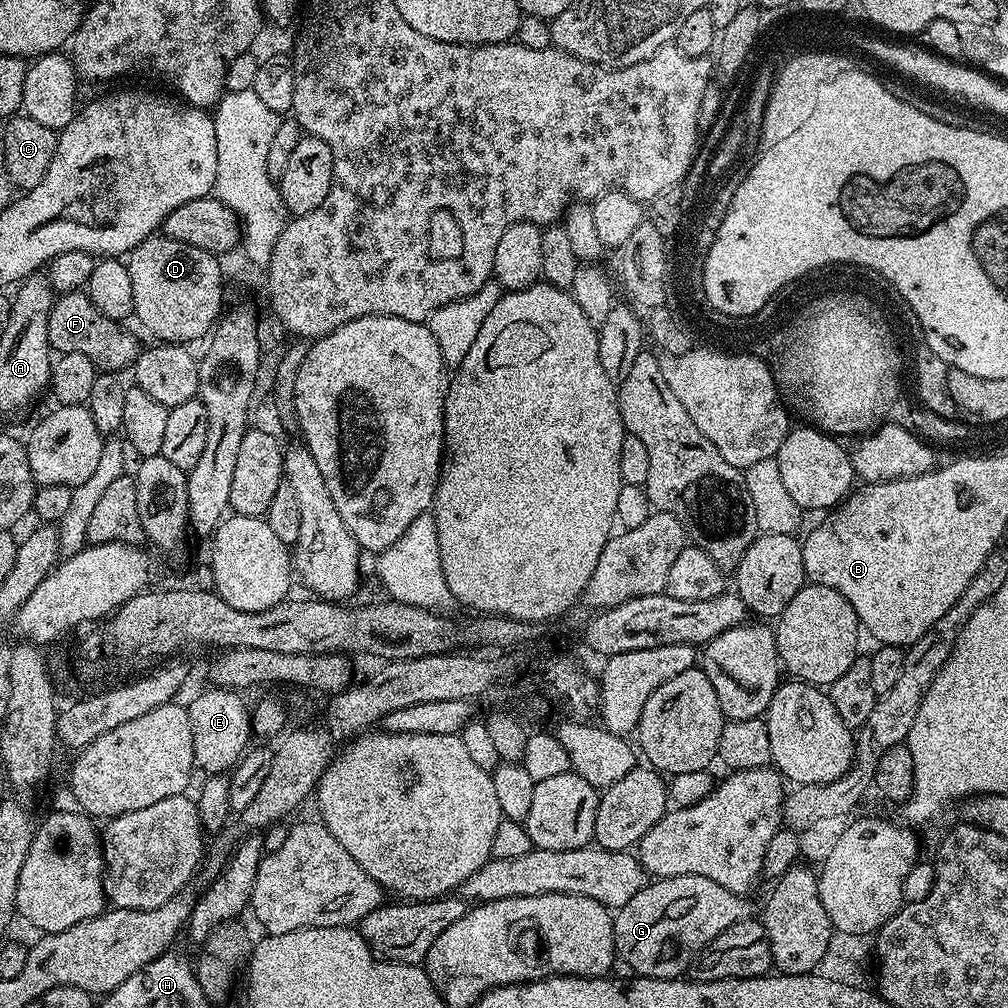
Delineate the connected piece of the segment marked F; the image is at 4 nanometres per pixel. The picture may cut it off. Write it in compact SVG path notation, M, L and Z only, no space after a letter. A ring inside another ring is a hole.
M84 290L65 292L53 299L52 309L48 312L48 343L60 354L73 352L86 355L104 374L120 374L123 368L124 371L131 369L142 351L142 344L124 326L99 312Z

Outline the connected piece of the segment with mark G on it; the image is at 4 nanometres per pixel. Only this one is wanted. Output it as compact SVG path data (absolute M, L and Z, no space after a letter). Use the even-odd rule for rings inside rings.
M665 876L663 878L653 879L651 882L645 883L642 890L638 890L638 894L634 894L634 898L630 898L630 902L626 902L626 906L615 909L614 919L612 922L612 933L614 934L614 942L616 943L616 954L619 959L630 962L633 973L636 976L649 976L655 980L674 980L683 977L687 973L688 965L692 963L692 959L706 947L711 940L718 938L718 934L722 934L722 930L730 930L730 926L734 926L743 920L753 919L751 899L734 894L730 890L726 890L726 886L718 886L718 882L714 882L710 878L702 878L701 876Z

